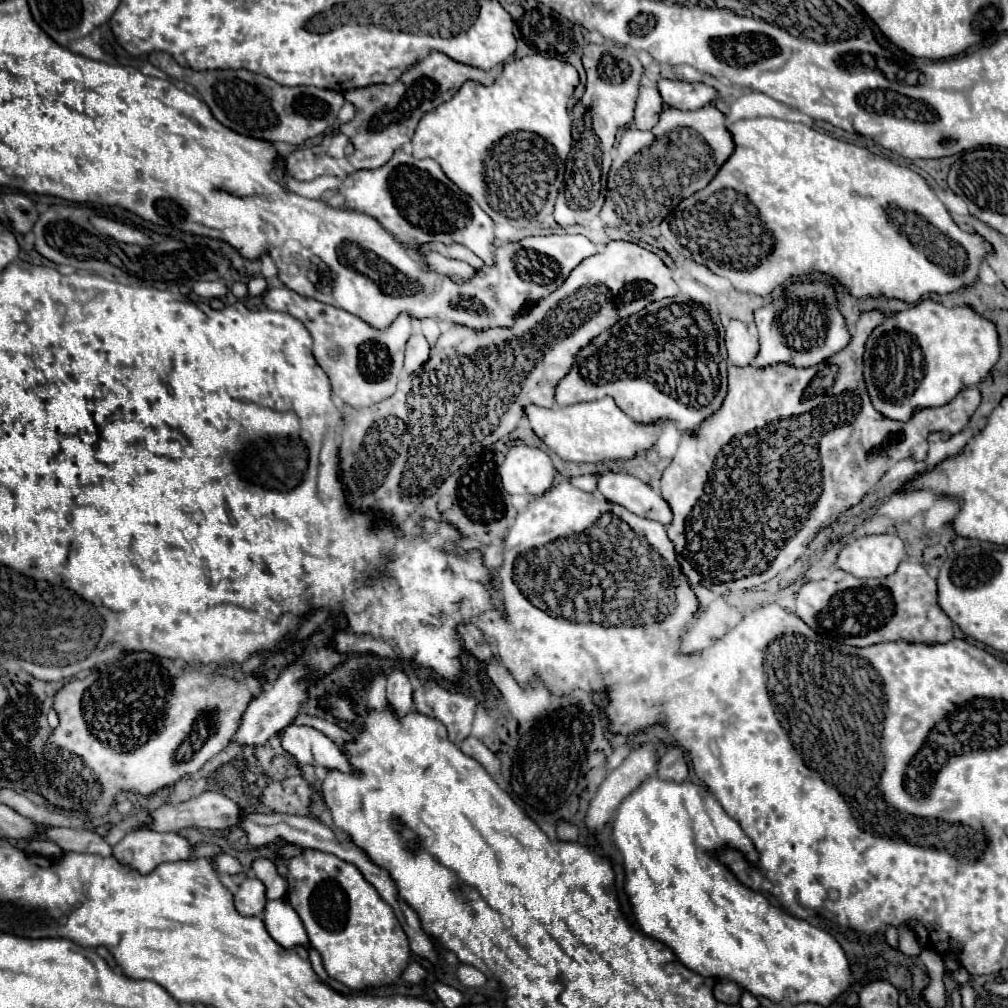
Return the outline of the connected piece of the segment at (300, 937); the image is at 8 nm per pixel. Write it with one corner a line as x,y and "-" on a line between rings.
284,899
266,903
264,925
266,925
270,937
284,949
308,945
308,935
306,935
306,929
302,925
298,913
294,913
294,909
290,909
290,905
286,905

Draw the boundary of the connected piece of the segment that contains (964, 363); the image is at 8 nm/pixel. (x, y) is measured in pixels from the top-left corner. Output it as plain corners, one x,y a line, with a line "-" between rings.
920,301
910,309
886,317
868,337
864,351
864,383
878,413
894,421
908,421
918,409
942,407
962,389
978,385
998,361
998,333
994,323
976,315
970,307
944,307
936,301

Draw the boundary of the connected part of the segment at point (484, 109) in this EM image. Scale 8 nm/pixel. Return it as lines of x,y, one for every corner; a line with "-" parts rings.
544,55
514,59
514,63
504,65
504,73
492,85
466,81
450,101
426,113
412,137
414,157
434,159
446,177
464,193
474,197
474,201
496,223
512,223
516,227
540,223
550,217
558,189
564,183
566,159
572,147
572,119
568,113
568,101
578,83
578,71
566,61

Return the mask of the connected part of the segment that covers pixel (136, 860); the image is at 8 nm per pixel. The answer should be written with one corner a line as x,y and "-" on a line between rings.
140,829
130,831
114,845
114,857
146,875
160,863
188,859
190,843
178,833
150,833
150,829

